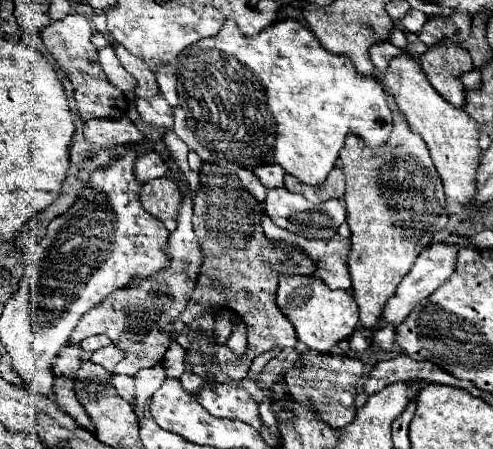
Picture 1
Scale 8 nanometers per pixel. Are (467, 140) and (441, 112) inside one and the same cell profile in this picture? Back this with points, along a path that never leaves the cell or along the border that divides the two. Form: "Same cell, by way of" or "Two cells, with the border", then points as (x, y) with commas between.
Same cell, by way of (450, 138)

